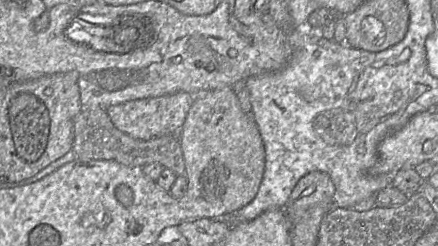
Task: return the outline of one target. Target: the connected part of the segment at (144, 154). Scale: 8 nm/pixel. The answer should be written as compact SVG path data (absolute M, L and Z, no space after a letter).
M81 109L74 119L73 151L78 160L113 160L132 167L144 167L159 163L172 170L176 176L185 175L185 162L179 138L171 135L155 137L150 140L135 139L114 126L103 109Z

